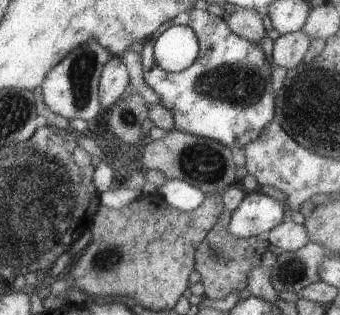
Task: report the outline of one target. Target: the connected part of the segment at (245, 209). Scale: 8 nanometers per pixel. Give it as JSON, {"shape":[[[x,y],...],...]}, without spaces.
{"shape":[[[258,189],[245,191],[243,200],[231,211],[228,231],[237,238],[262,236],[283,220],[285,205]]]}

